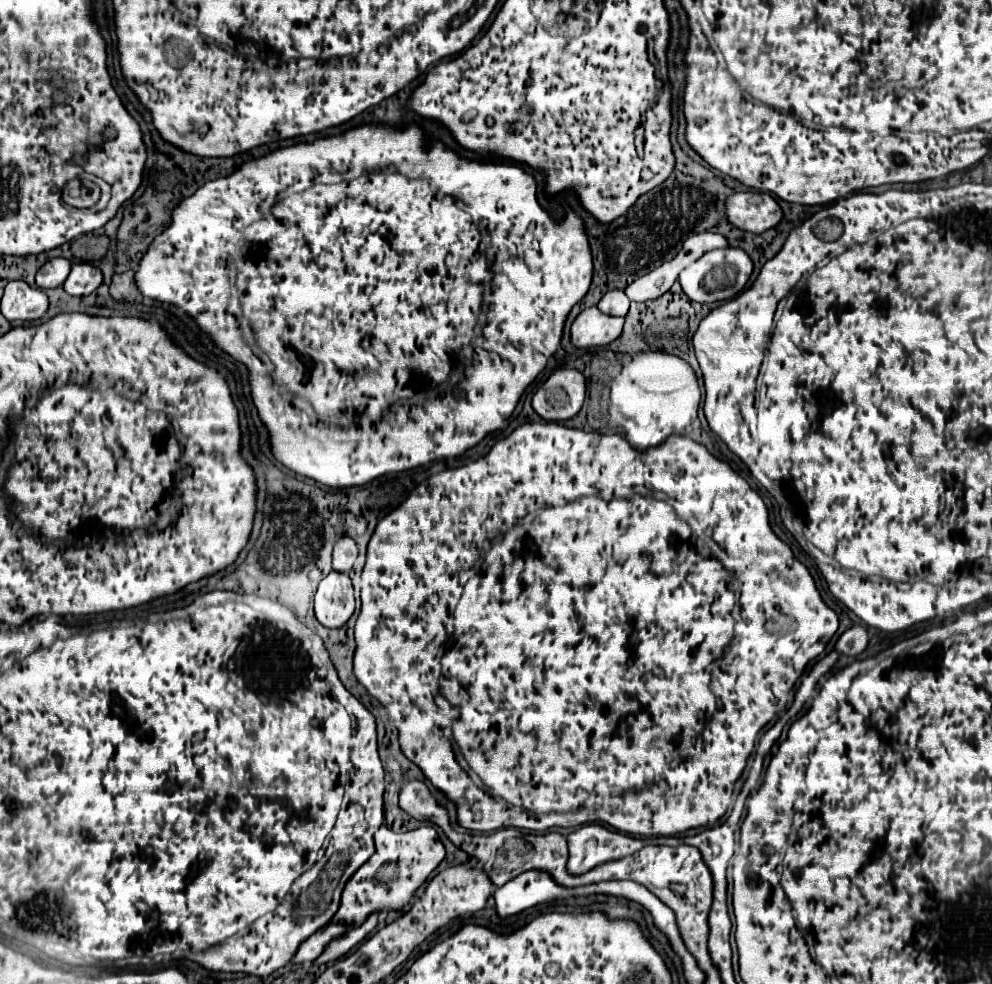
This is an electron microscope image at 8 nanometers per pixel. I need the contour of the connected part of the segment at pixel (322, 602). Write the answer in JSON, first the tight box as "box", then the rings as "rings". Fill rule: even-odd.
{"box":[316,572,354,628],"rings":[[[330,572],[318,586],[316,618],[326,628],[340,628],[354,612],[354,588],[348,574]]]}

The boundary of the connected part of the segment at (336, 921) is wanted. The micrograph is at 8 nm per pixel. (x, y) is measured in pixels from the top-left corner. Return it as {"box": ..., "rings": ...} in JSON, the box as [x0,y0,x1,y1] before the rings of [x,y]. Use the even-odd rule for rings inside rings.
{"box":[290,822,444,964],"rings":[[[384,822],[374,834],[374,842],[376,842],[374,856],[368,862],[364,862],[356,870],[356,874],[348,880],[338,912],[324,928],[316,930],[308,940],[300,944],[300,948],[290,960],[292,964],[314,962],[320,956],[320,950],[324,950],[324,946],[328,944],[328,940],[342,936],[348,928],[362,924],[370,912],[374,910],[382,912],[386,908],[400,910],[406,904],[410,904],[416,888],[444,860],[444,844],[440,842],[438,832],[432,826],[422,826],[410,832],[392,832]]]}

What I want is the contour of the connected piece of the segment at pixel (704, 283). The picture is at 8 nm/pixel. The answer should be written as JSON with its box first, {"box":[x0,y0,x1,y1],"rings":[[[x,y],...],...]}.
{"box":[678,248,752,304],"rings":[[[724,248],[724,250],[712,250],[708,254],[704,254],[700,260],[692,262],[688,268],[684,268],[678,276],[678,282],[684,290],[684,294],[692,300],[692,302],[700,302],[700,304],[712,304],[712,302],[722,302],[722,300],[730,300],[734,296],[738,296],[750,274],[752,274],[752,260],[750,256],[742,250],[742,248]]]}

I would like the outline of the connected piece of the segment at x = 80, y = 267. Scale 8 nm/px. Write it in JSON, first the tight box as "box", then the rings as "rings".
{"box":[64,262,102,296],"rings":[[[80,262],[80,264],[72,264],[72,272],[64,282],[64,290],[70,296],[90,296],[100,284],[102,284],[100,268]]]}

